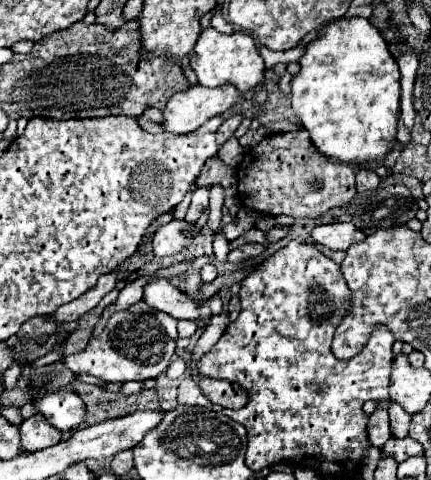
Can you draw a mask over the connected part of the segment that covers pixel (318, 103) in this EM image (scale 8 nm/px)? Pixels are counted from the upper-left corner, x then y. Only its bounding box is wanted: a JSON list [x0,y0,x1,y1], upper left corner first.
[291,17,399,165]

